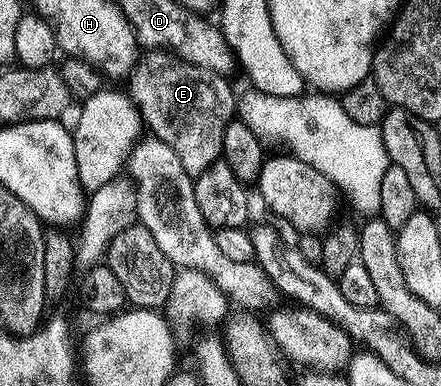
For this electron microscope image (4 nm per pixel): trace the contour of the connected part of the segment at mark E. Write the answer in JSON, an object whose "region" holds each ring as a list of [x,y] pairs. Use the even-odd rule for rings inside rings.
{"region":[[[151,49],[142,54],[127,79],[131,81],[129,98],[142,116],[142,122],[148,128],[151,126],[152,136],[177,153],[191,176],[205,173],[205,169],[216,163],[223,154],[225,121],[232,118],[237,104],[227,81],[220,82],[223,84],[215,88],[216,80],[210,71],[162,49]]]}

